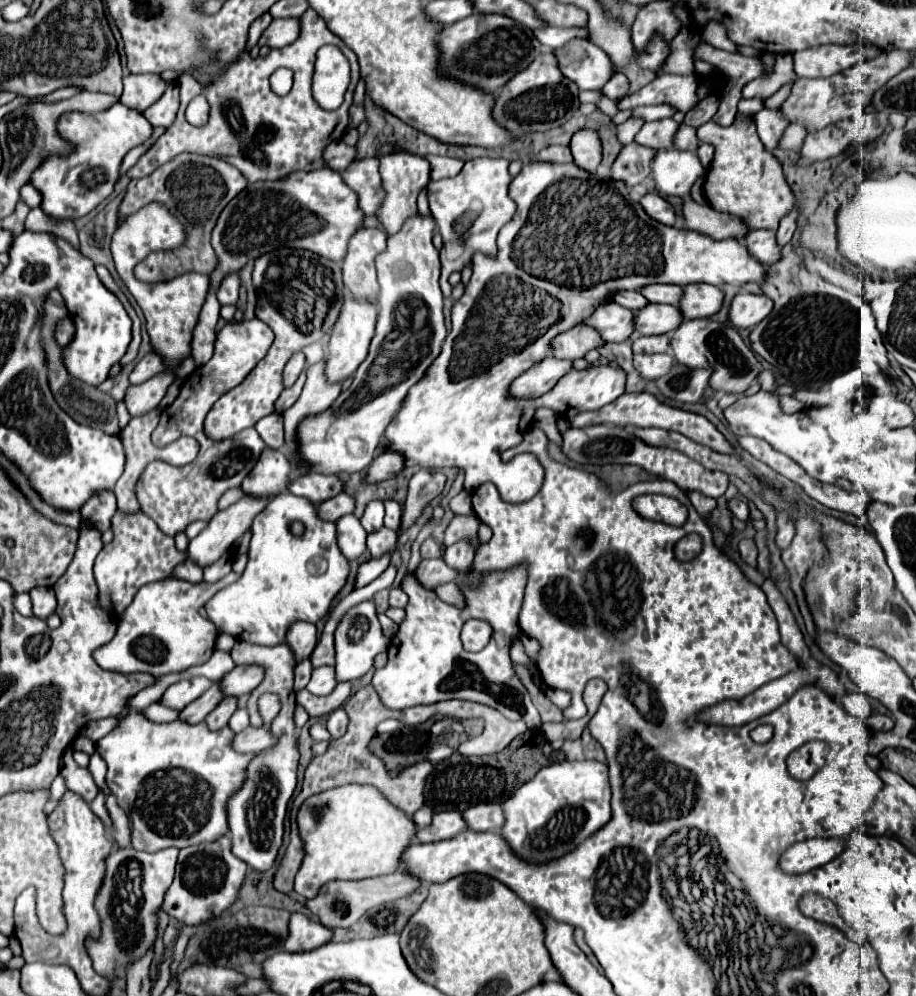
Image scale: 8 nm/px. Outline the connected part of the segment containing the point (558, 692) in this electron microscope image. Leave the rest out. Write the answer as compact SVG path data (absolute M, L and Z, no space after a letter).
M545 687L545 695L557 705L557 707L567 707L571 703L571 693L569 691L563 691L563 689L551 689L551 687Z

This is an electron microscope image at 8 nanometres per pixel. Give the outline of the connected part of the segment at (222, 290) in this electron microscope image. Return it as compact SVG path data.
M239 271L231 273L225 277L225 281L221 281L219 289L217 289L217 299L221 305L235 305L237 297L239 297L239 287L241 287L241 277Z

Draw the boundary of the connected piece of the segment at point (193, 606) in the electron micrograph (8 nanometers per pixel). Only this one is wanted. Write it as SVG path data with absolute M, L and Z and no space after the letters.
M169 579L143 585L133 603L125 609L125 613L117 621L115 637L95 649L93 659L105 671L115 673L151 673L155 677L167 673L181 673L193 665L201 665L209 661L213 655L213 645L217 639L217 629L213 623L201 617L199 609L225 585L237 579L225 579L217 585L199 583L191 585L189 581Z

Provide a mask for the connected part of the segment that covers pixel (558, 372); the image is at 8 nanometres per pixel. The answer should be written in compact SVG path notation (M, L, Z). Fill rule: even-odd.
M545 357L545 361L537 363L525 375L513 381L513 395L515 397L541 397L551 391L561 377L565 377L573 369L573 361Z

